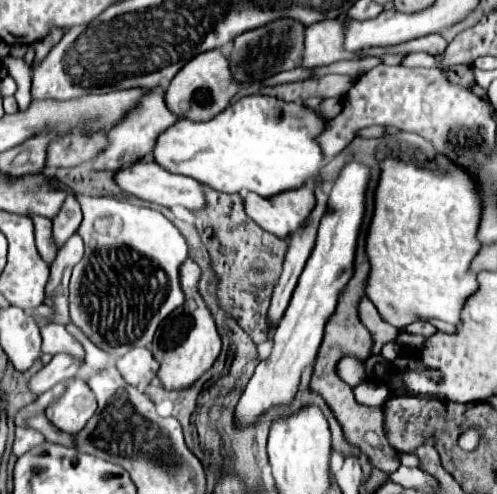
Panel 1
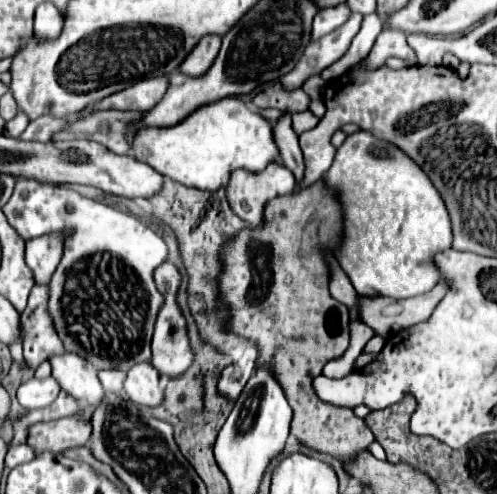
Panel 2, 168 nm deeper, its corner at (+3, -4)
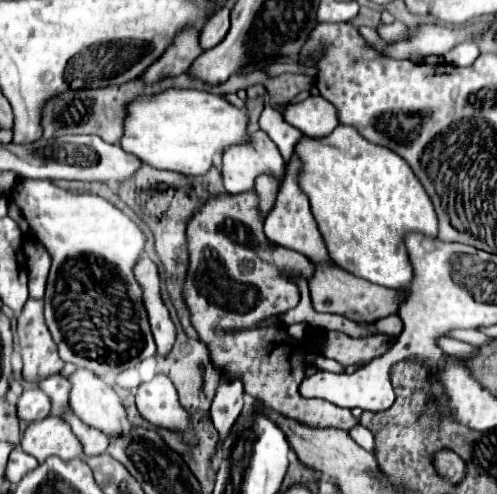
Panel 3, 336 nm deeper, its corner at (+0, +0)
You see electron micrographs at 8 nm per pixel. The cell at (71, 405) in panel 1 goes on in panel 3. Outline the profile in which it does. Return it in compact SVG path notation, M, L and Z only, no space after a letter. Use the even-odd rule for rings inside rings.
M47 416L41 422L33 422L23 432L21 440L23 452L35 456L39 462L45 462L49 456L61 460L75 460L81 456L81 442L71 432L69 424L63 418Z

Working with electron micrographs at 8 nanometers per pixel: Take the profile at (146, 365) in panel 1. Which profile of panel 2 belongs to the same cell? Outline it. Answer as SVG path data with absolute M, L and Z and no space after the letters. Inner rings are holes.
M138 362L126 372L124 390L132 402L144 406L158 406L164 396L160 388L160 374L150 362Z

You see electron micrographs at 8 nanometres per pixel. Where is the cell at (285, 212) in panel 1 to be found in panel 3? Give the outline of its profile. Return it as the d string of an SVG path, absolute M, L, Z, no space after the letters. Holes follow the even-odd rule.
M251 130L249 142L229 146L223 154L223 186L229 194L253 190L253 182L259 174L283 174L283 158L275 142L263 130Z

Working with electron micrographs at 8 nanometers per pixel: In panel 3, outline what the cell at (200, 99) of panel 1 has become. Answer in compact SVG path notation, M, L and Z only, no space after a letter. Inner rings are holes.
M223 6L221 10L217 10L217 14L213 14L213 18L209 18L205 28L201 30L201 46L205 50L217 46L227 32L229 32L229 8Z

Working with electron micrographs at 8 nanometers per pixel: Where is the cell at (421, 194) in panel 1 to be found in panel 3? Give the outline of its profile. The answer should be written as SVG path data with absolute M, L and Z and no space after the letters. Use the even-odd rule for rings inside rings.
M343 124L341 128L335 128L329 136L319 140L303 136L295 144L293 154L297 154L297 158L301 160L301 168L297 172L299 188L309 198L311 214L317 222L331 260L339 268L373 284L395 290L407 286L413 278L413 268L405 252L403 236L407 232L421 232L431 238L437 236L437 216L433 204L409 164L393 150L367 142L357 130Z

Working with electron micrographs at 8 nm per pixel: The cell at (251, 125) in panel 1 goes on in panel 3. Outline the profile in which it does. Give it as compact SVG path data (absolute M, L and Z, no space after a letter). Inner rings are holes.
M165 90L165 94L153 98L133 98L125 106L125 112L121 148L153 168L181 172L185 176L205 174L217 150L223 154L231 144L245 142L249 134L247 114L231 106L223 96L205 90Z

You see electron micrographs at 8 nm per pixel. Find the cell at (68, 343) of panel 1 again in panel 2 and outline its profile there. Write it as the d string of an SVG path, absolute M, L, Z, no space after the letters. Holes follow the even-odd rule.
M68 350L54 354L54 358L48 360L52 364L52 376L58 380L60 388L72 394L76 400L82 400L96 408L96 404L104 396L96 368L86 362L86 358L78 358L78 354L70 354Z

